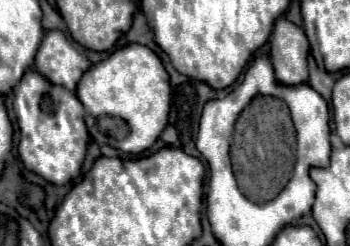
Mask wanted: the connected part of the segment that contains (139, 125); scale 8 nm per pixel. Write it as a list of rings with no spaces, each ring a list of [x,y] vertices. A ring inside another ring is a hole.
[[[130,43],[114,51],[108,59],[92,65],[82,75],[76,93],[88,113],[86,125],[92,139],[124,153],[138,155],[150,149],[168,123],[172,93],[169,75],[160,57],[140,43]],[[104,129],[114,131],[104,133]]]

